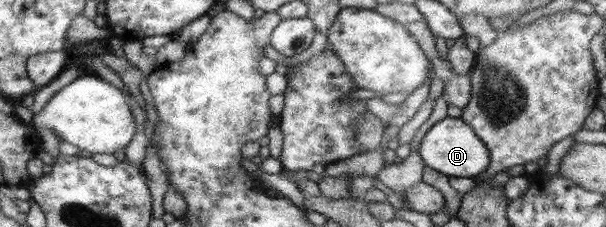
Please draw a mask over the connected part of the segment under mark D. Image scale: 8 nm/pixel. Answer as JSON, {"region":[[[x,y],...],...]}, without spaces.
{"region":[[[446,117],[434,123],[424,134],[419,144],[419,157],[422,162],[447,177],[474,178],[489,167],[489,151],[473,132],[468,123],[459,118]]]}

